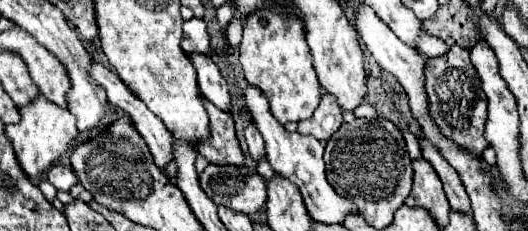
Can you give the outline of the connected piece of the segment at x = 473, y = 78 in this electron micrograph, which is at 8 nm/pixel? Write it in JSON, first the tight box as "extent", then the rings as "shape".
{"extent":[425,46,487,154],"shape":[[[451,46],[443,58],[431,58],[425,66],[427,94],[431,102],[431,116],[437,120],[441,134],[455,144],[461,144],[465,150],[483,154],[487,140],[483,136],[487,120],[487,100],[481,90],[481,80],[475,66],[469,60],[469,50],[461,46]]]}

